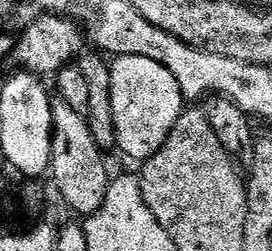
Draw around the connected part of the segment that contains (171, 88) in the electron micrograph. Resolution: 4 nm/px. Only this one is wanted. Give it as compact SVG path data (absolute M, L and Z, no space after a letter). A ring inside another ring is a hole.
M117 55L110 62L112 76L112 116L116 120L117 149L123 150L130 158L145 160L151 158L164 144L172 132L176 120L182 115L184 99L176 76L148 60L148 56Z

